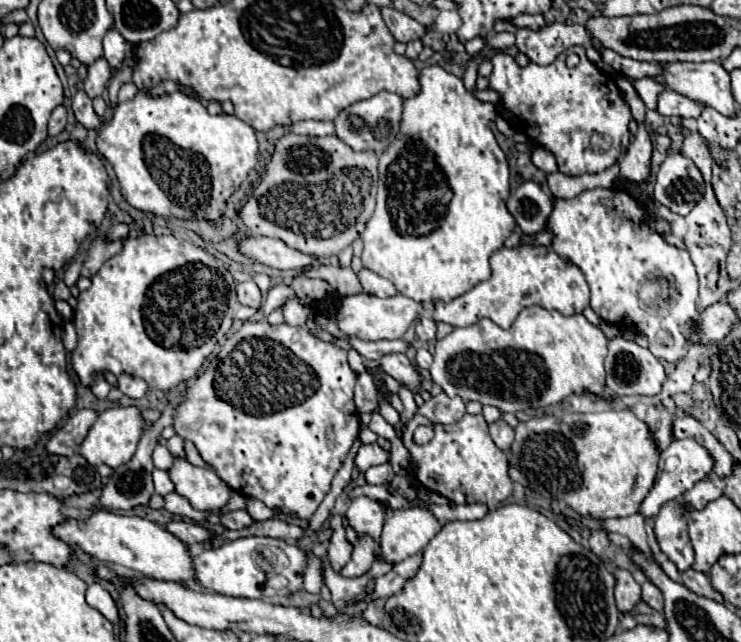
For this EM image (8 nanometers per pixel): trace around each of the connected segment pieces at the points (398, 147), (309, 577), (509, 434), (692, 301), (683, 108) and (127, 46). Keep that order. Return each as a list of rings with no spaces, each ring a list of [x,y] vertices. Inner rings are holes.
[[[440,66],[424,68],[420,72],[420,84],[422,90],[414,98],[404,100],[404,116],[398,138],[394,140],[394,144],[390,144],[386,152],[380,154],[376,210],[362,234],[364,242],[362,264],[378,272],[382,278],[388,278],[402,296],[408,296],[416,302],[436,302],[436,300],[450,302],[466,294],[478,282],[490,278],[490,262],[488,262],[490,254],[500,250],[504,246],[504,240],[516,228],[516,220],[506,208],[506,201],[510,196],[510,170],[507,158],[488,126],[490,120],[496,120],[498,116],[494,104],[480,102],[478,98],[474,98],[464,88],[460,78],[448,74]],[[414,156],[418,156],[418,160],[430,160],[430,164],[434,164],[434,172],[442,176],[442,184],[450,188],[450,200],[446,200],[446,212],[442,212],[438,228],[434,228],[434,232],[426,232],[426,236],[410,236],[410,232],[398,232],[398,228],[390,228],[390,218],[394,216],[390,216],[390,192],[386,188],[386,176],[390,176],[394,168],[398,168],[398,160],[414,160]]]
[[[318,556],[308,558],[308,568],[304,570],[304,590],[318,594],[322,588],[322,560]]]
[[[496,420],[496,422],[488,424],[488,428],[490,428],[490,436],[492,436],[494,444],[500,450],[508,452],[510,450],[510,444],[514,442],[514,430],[504,420]]]
[[[596,188],[586,190],[570,200],[554,200],[546,230],[552,234],[552,250],[572,260],[590,286],[590,308],[614,326],[634,326],[648,338],[648,350],[666,362],[678,362],[686,356],[686,324],[698,314],[698,274],[686,250],[670,246],[664,238],[648,228],[646,214],[640,204],[626,192]]]
[[[664,90],[658,94],[658,112],[662,116],[694,118],[694,116],[698,116],[698,112],[702,112],[702,104],[698,104],[686,96],[678,96],[676,92]]]
[[[114,28],[104,36],[102,45],[103,56],[106,58],[106,62],[110,64],[112,70],[116,70],[134,52],[134,44],[130,44],[128,40],[124,40],[120,36],[120,32],[114,30]]]

